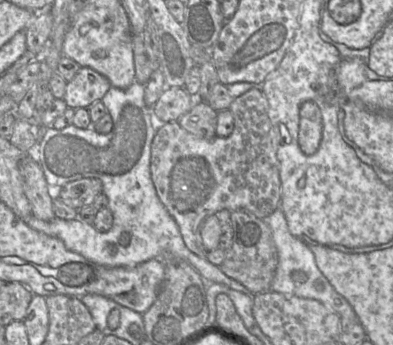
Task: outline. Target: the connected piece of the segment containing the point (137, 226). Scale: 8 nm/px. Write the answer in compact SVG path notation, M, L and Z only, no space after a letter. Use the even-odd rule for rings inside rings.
M136 81L126 89L111 87L101 99L107 109L107 113L109 113L113 121L113 128L109 133L100 134L93 128L83 129L73 124L62 129L48 127L41 142L36 142L33 152L27 152L30 157L34 158L41 165L46 181L50 187L62 187L68 182L83 178L97 178L101 180L103 186L102 192L108 199L107 208L113 215L113 225L111 229L104 233L98 232L92 224L76 219L64 220L55 217L51 221L44 221L32 215L22 220L31 228L48 236L60 239L69 250L82 255L98 265L105 267L134 267L153 258L160 259L162 256L171 256L178 261L188 262L206 280L224 284L233 290L247 295L255 295L240 282L225 275L219 266L191 252L186 247L175 220L160 201L150 171L151 145L159 128L158 125L155 124L156 117L152 107L147 106L145 103L144 93L144 85ZM123 233L129 235L129 243L124 246L119 243L119 239L121 239Z

